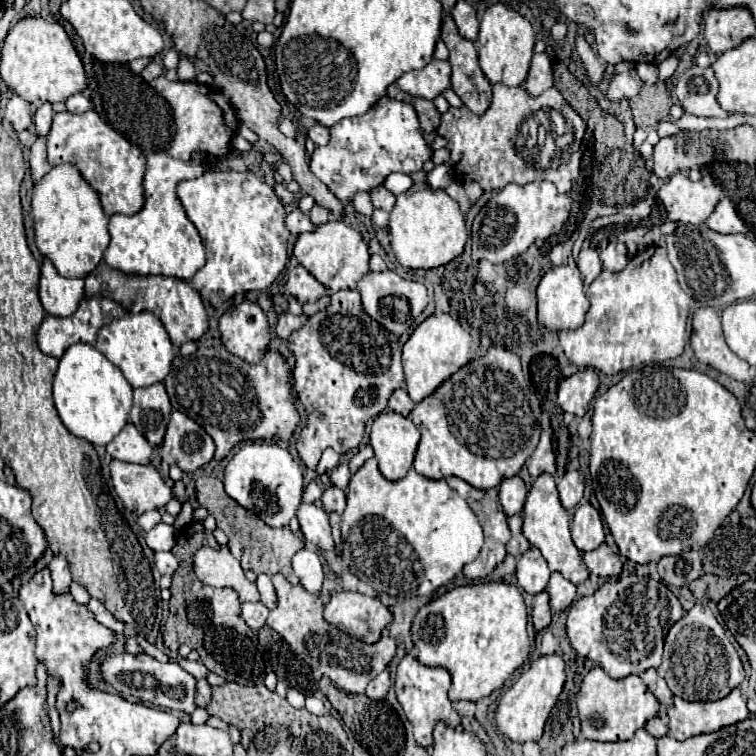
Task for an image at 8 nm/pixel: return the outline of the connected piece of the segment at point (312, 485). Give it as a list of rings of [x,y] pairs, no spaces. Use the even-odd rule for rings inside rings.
[[[314,478],[307,485],[302,497],[303,502],[315,503],[321,498],[323,491],[316,482]]]

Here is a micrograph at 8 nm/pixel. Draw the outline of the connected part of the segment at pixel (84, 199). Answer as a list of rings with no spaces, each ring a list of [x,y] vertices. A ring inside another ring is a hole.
[[[70,164],[54,166],[34,188],[32,216],[36,246],[42,256],[50,258],[64,278],[86,278],[102,260],[110,244],[108,216],[102,212],[96,192]]]

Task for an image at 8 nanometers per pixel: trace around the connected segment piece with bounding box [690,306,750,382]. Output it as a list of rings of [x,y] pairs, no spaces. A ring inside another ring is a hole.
[[[706,306],[698,308],[692,318],[692,336],[690,336],[692,350],[702,364],[738,380],[750,380],[750,364],[738,358],[724,342],[720,314]]]

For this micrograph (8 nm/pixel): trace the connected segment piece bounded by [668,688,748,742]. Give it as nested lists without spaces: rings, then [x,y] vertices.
[[[740,688],[716,702],[686,702],[682,698],[674,698],[674,706],[668,708],[668,718],[668,736],[682,742],[686,738],[712,734],[722,726],[732,726],[734,722],[746,720],[746,698],[742,696]]]

